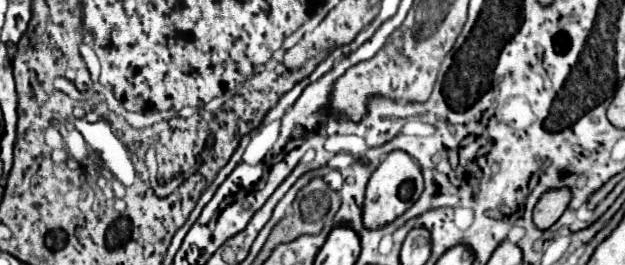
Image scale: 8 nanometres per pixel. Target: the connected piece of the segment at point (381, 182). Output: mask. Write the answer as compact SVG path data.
M392 151L386 155L386 159L380 163L380 167L372 173L368 187L366 187L366 201L364 201L364 225L366 227L382 227L390 221L394 221L398 215L402 215L406 209L412 207L412 203L420 197L424 191L424 175L420 171L420 165L406 153L406 151Z

